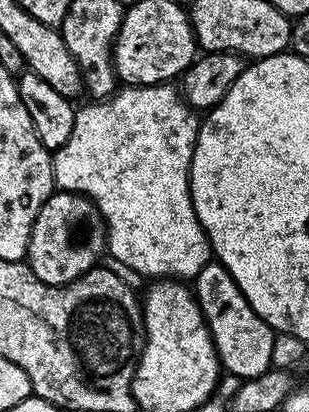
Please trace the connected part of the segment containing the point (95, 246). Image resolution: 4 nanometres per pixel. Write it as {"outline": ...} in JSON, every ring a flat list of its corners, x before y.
{"outline":[[55,190,44,206,40,206,40,214,36,214,25,263,30,265,32,274,36,274,40,282,67,284,95,267,107,248,106,222,98,207,79,192]]}

